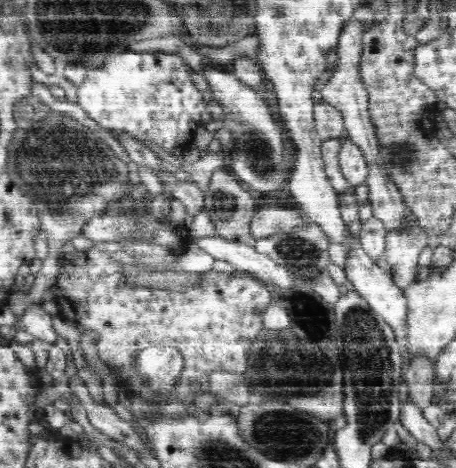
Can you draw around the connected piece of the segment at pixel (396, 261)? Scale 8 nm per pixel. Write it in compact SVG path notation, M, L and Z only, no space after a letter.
M408 216L407 219L409 220L409 227L387 231L385 236L386 248L384 251L384 259L389 264L388 270L390 275L396 285L403 290L412 283L418 282L416 281L418 256L426 248L428 242L428 234L418 225L416 217Z

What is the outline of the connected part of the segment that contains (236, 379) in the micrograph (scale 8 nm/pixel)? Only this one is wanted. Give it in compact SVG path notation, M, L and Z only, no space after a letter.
M210 372L210 392L218 398L230 400L232 404L246 404L252 396L250 386L244 382L242 374L236 372Z

